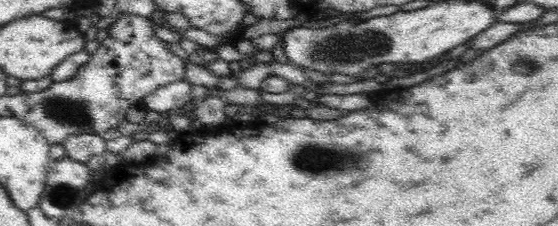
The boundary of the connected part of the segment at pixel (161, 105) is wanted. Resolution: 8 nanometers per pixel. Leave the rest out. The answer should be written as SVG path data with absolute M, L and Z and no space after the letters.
M176 81L160 87L157 91L144 97L143 105L148 110L160 112L181 111L181 107L192 100L192 87L189 82Z

